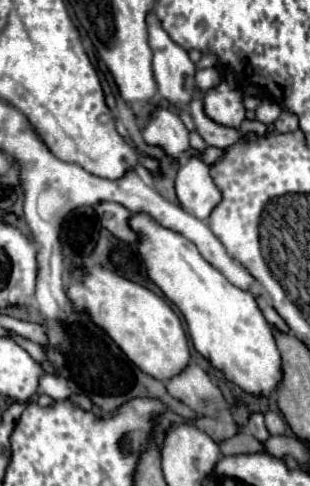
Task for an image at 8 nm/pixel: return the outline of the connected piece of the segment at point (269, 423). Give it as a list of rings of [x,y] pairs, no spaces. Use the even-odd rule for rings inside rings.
[[[266,412],[266,428],[268,428],[270,436],[278,436],[278,434],[284,434],[286,422],[284,422],[284,418],[280,414]]]

